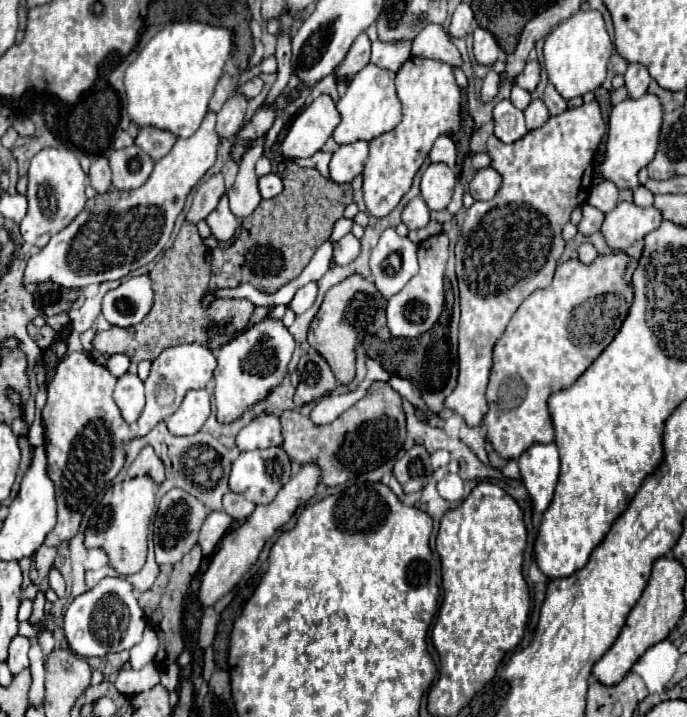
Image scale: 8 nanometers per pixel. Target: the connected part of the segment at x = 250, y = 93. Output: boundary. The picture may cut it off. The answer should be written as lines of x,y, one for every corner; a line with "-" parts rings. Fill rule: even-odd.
250,79
250,81
246,81
246,85
238,85
234,89
234,93
236,95
244,95
246,99
252,99
252,97
256,97
262,91
262,87
264,87
262,79

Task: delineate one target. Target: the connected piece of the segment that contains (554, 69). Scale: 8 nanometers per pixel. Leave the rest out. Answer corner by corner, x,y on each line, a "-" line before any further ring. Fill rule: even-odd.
582,9
570,19
556,25
544,43
544,65
548,71
548,79
566,101
574,97
584,97
604,83
610,55
612,41
606,31
604,19
598,11
592,9

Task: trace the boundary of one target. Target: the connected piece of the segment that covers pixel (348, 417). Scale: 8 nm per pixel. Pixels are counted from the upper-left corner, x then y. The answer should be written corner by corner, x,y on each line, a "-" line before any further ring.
374,383
368,389
364,401
352,405
330,425
318,427
298,411
284,411
280,421
284,451
300,465
316,461
322,469
322,483
328,487
342,485
360,473
374,471
376,467
394,459
406,441
406,415
402,409
402,397
386,383

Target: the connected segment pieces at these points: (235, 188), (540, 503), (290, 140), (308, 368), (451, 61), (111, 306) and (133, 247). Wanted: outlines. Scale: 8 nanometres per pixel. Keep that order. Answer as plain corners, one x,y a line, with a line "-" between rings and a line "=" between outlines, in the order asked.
258,137
254,141
250,141
250,147
246,149
246,153
244,153
244,157
240,161
238,177
236,177
234,185
232,185
232,189
228,191
230,211
238,219
248,217
258,207
258,203
262,201
262,197
258,193
258,177
254,173
254,163
264,153
264,141
266,141
266,137
=
554,443
532,445
528,451
520,455
518,465
520,465
522,483
532,497
534,509
538,513
544,513
552,501
560,473
560,459
556,445
=
330,95
314,99
292,123
280,149
284,157
312,157
340,123
340,113
=
310,349
304,357
300,357
298,375
300,375
300,385
294,395
294,403
298,407
314,403
316,399
332,393
338,387
330,365
314,349
=
434,23
426,25
412,43
412,55
426,57
426,59
438,59
442,63
448,63
450,67
462,67
462,57
452,43
452,39
446,35
446,31
=
136,275
110,289
102,301
102,315
110,325
132,327
152,309
152,285
148,275
=
208,113
194,135
176,139
172,151
156,161
152,175
142,187
106,191
88,199
84,211
66,229
56,233
38,255
30,257
24,283
52,281
68,289
82,289
90,283
122,279
130,271
154,261
170,239
188,193
216,161
218,135
214,131
214,119
216,113

